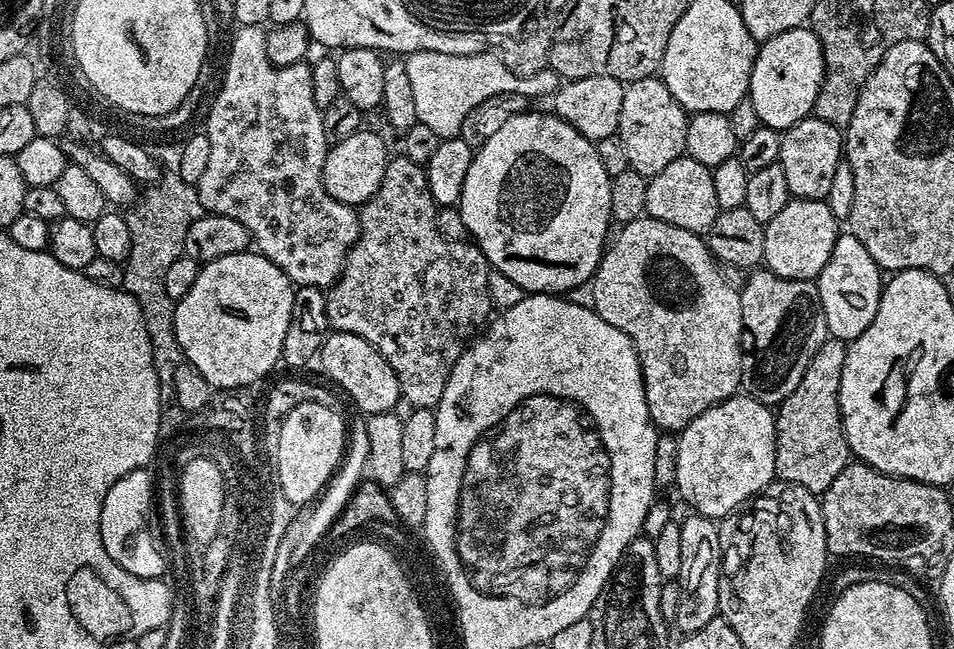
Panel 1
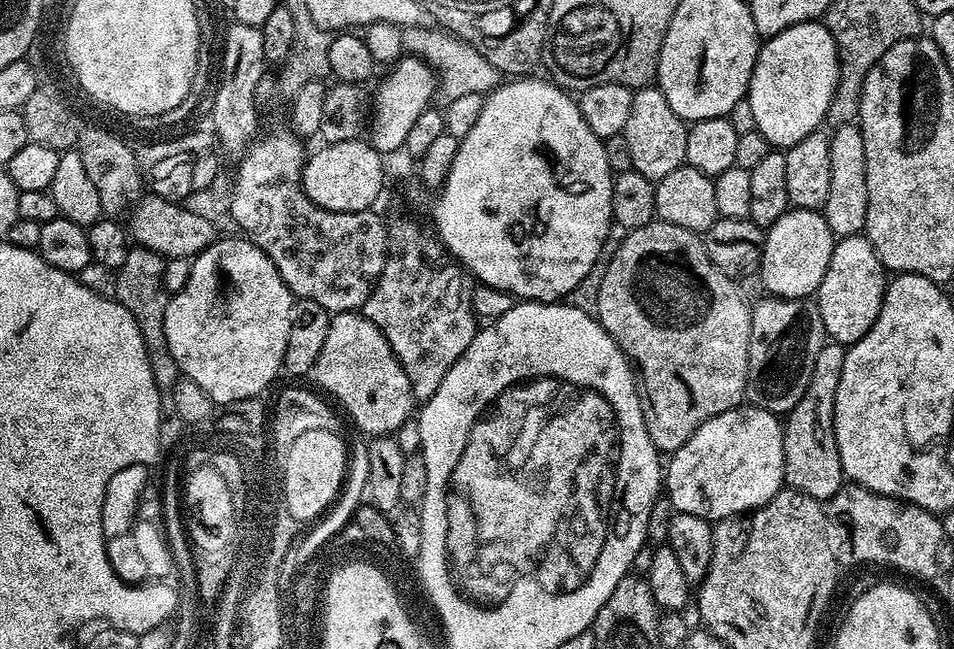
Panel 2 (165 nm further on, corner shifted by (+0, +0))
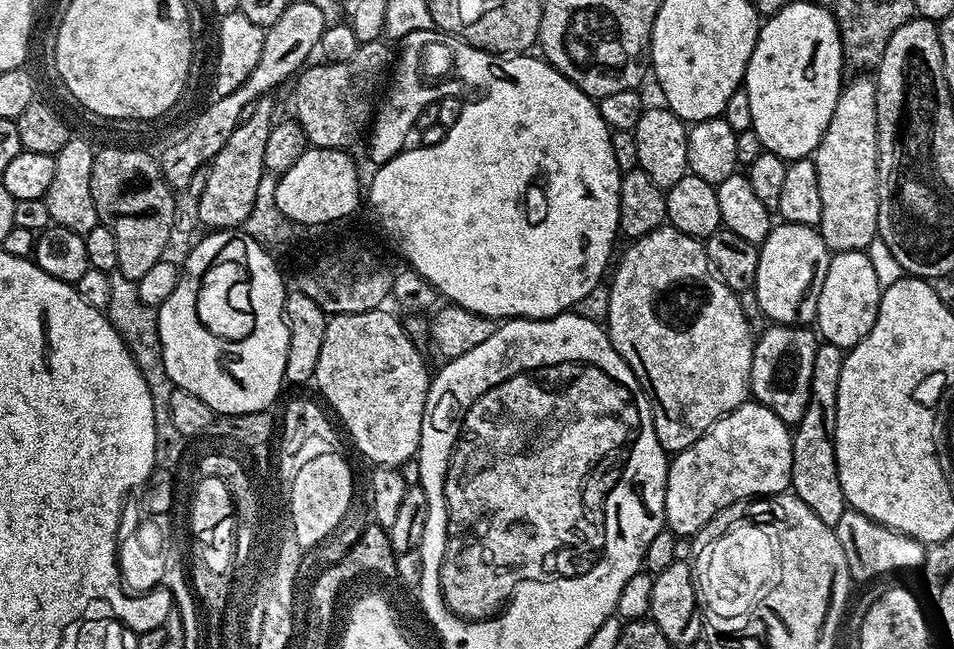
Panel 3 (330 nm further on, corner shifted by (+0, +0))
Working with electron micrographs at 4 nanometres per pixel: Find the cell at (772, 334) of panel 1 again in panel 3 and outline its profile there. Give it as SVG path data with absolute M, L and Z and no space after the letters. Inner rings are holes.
M769 323L755 337L750 366L750 392L755 403L778 414L783 424L795 426L800 423L802 414L806 414L817 343L817 333L811 327L799 324Z

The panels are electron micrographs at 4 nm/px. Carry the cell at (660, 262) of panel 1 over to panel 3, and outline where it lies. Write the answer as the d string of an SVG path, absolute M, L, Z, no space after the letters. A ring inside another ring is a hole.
M661 226L650 230L650 234L635 237L629 244L632 245L620 261L615 261L611 273L606 331L614 350L630 366L648 395L658 442L665 452L675 454L698 442L711 424L749 399L754 334L742 314L739 295L713 273L704 245L697 237Z

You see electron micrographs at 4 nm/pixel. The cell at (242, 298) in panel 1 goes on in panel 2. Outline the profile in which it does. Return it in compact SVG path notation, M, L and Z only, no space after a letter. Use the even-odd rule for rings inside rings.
M217 238L209 248L202 250L195 256L192 260L190 278L186 278L186 286L182 286L182 290L171 293L168 305L166 306L166 314L164 315L168 319L166 342L170 346L170 354L174 354L174 362L180 367L181 373L185 377L196 382L198 386L202 386L202 390L209 395L213 405L216 406L236 403L239 400L259 397L261 394L267 393L276 380L274 379L275 376L281 375L284 351L286 350L286 338L290 334L290 314L292 313L292 305L294 303L292 292L286 286L286 282L282 282L274 262L270 262L270 258L266 253L257 244L252 243L251 239L239 239L224 240L224 238Z

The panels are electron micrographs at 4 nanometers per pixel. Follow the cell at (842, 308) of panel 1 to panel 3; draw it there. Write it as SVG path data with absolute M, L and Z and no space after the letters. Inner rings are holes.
M867 251L835 253L826 270L826 282L822 282L822 294L818 294L818 310L814 324L819 335L827 343L845 350L862 342L862 338L870 334L874 318L878 318L881 291Z

